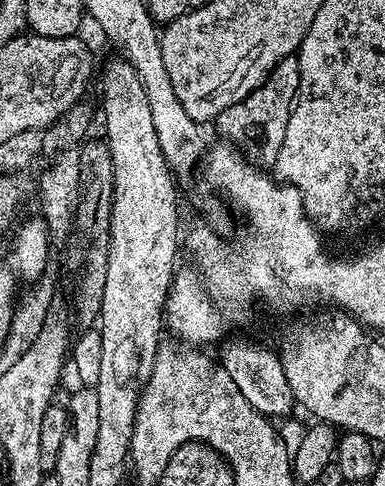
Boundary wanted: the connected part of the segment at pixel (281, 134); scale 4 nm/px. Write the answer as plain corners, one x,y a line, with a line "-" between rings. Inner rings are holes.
295,55
282,58
267,80
242,102
226,106
218,117
220,132
227,143
244,153
244,159
254,162
261,170
272,170
276,167
278,150
282,150
282,138
286,138
286,122
290,122
292,105
300,89
300,62

